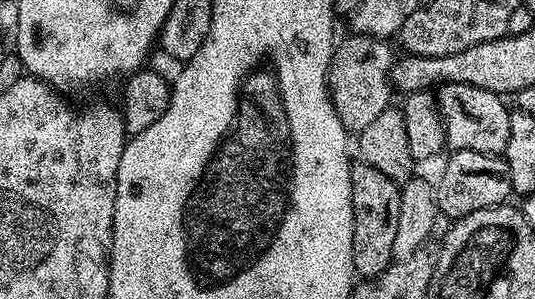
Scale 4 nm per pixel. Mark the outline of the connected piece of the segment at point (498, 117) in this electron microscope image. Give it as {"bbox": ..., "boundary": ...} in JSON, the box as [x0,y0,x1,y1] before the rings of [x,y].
{"bbox":[435,84,511,156],"boundary":[[[443,84],[436,89],[435,103],[441,114],[441,122],[445,126],[445,142],[453,152],[475,150],[479,154],[501,156],[507,146],[507,138],[511,138],[511,124],[509,122],[510,109],[505,108],[506,101],[494,92],[479,90],[479,86],[466,84]]]}

